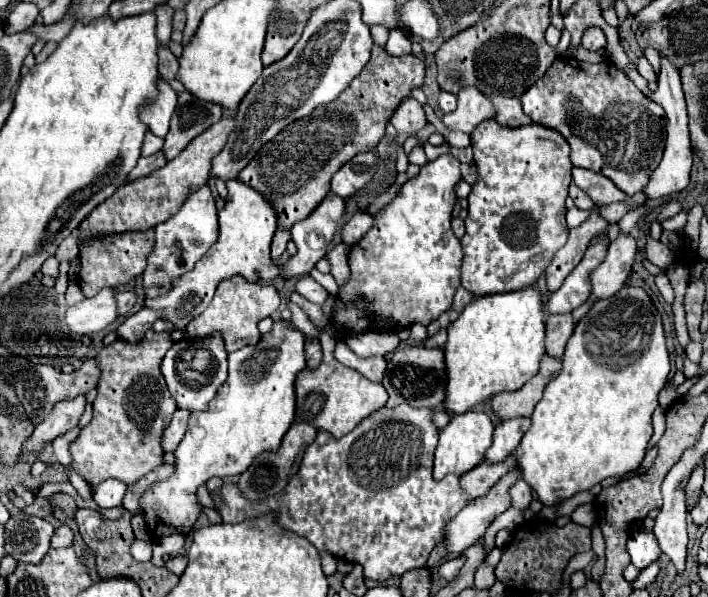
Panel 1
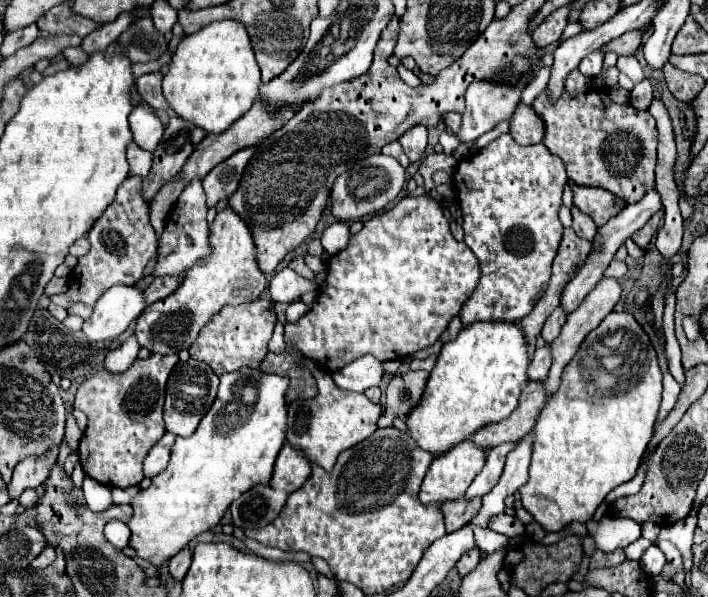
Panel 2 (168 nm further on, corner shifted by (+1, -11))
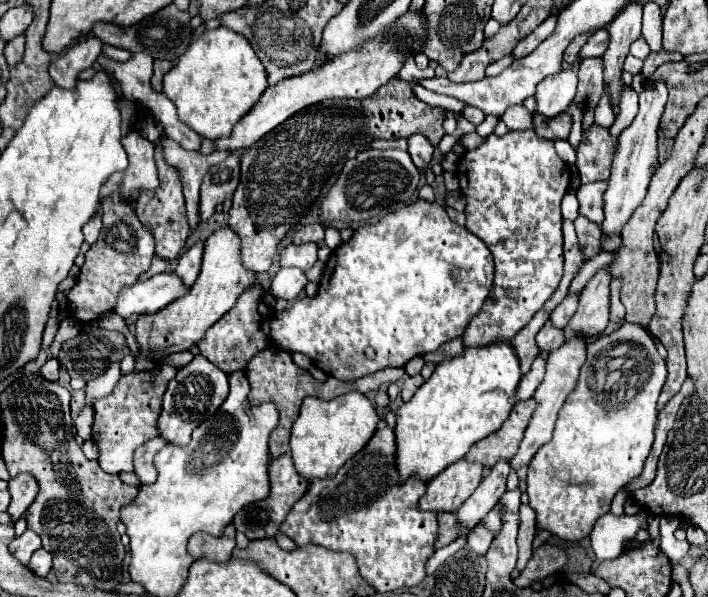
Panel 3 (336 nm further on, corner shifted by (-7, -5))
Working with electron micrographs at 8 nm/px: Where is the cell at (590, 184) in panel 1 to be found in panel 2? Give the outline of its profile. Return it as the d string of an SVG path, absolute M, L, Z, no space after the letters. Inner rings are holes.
M572 185L572 191L574 191L574 205L580 211L588 213L598 227L602 227L602 223L608 223L608 219L618 215L620 211L620 207L616 205L616 197L606 189Z

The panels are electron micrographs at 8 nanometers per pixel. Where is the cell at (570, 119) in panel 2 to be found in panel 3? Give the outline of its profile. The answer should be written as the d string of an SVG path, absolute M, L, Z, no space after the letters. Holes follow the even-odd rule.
M592 125L588 133L584 133L582 145L578 149L578 171L582 183L592 181L608 181L610 163L616 149L616 139L610 137L608 129Z

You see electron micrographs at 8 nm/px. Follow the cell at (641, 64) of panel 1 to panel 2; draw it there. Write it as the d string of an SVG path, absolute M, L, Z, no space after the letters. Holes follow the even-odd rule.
M630 55L630 57L618 57L618 69L622 71L622 73L626 73L634 83L640 83L642 79L646 79L646 75L644 75L644 69L642 69L642 65L638 63L638 59L634 57L634 55Z

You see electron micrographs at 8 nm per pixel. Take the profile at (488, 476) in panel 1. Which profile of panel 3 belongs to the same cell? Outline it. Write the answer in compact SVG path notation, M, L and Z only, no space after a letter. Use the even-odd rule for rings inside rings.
M438 513L438 537L436 537L436 549L446 547L454 541L454 537L458 535L458 523L456 523L456 515L452 513Z

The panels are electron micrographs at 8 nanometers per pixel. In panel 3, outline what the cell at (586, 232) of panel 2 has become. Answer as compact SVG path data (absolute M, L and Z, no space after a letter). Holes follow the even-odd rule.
M576 217L574 221L574 227L576 227L576 235L578 235L578 241L582 245L582 255L586 259L592 259L600 253L600 225L588 221L586 217Z

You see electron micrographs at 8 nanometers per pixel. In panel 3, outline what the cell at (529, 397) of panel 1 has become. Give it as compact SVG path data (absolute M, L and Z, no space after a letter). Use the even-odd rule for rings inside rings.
M534 399L528 401L518 401L512 409L512 415L504 421L504 425L488 435L486 439L478 441L478 445L474 445L468 451L468 461L480 463L482 467L492 469L500 459L510 461L510 457L514 457L514 453L518 451L518 445L522 441L524 429L534 413Z

